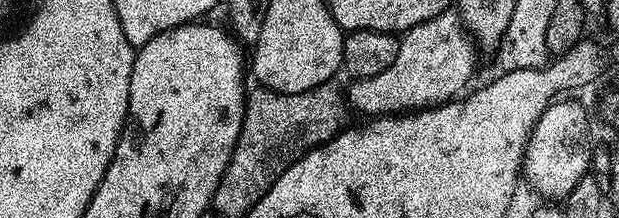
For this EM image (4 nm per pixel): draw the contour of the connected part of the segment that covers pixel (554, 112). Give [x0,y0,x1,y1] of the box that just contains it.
[522,101,591,200]

